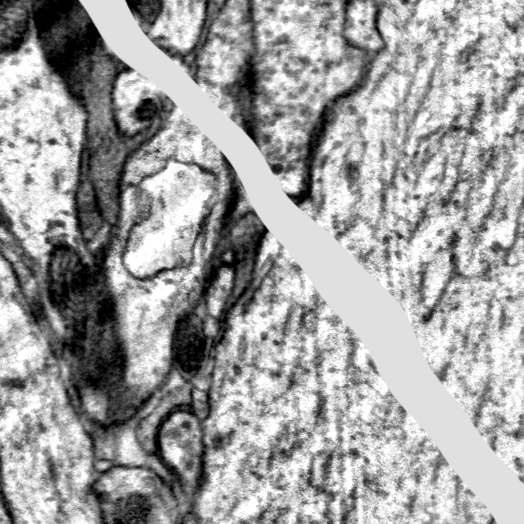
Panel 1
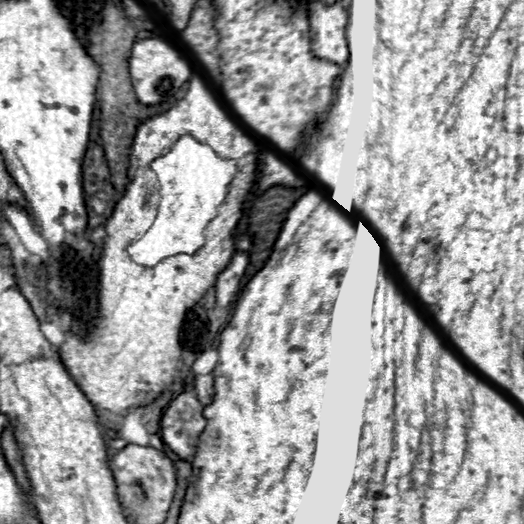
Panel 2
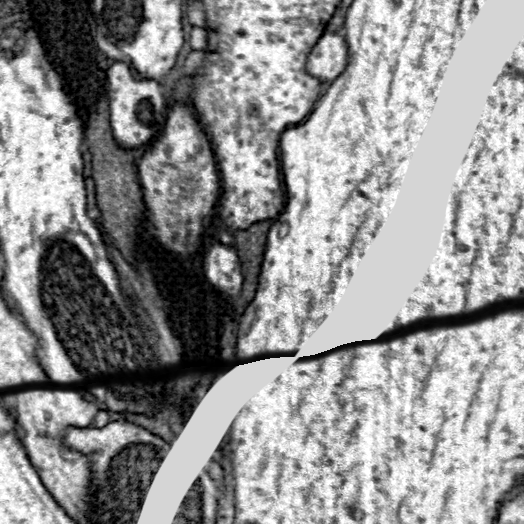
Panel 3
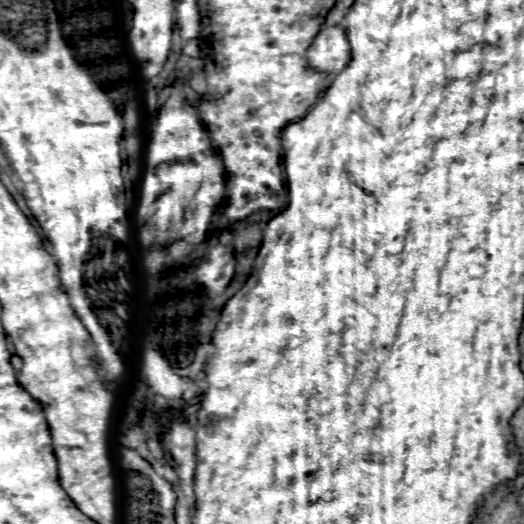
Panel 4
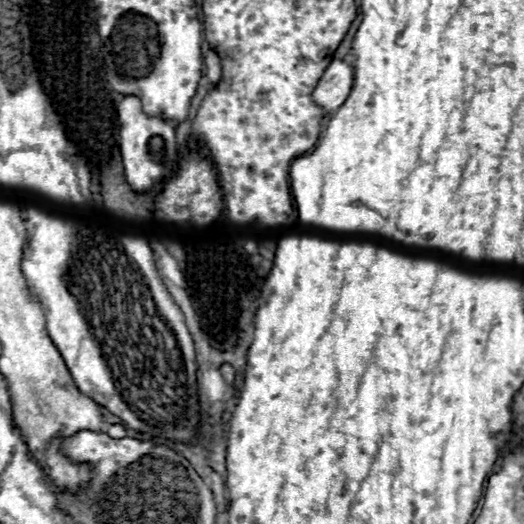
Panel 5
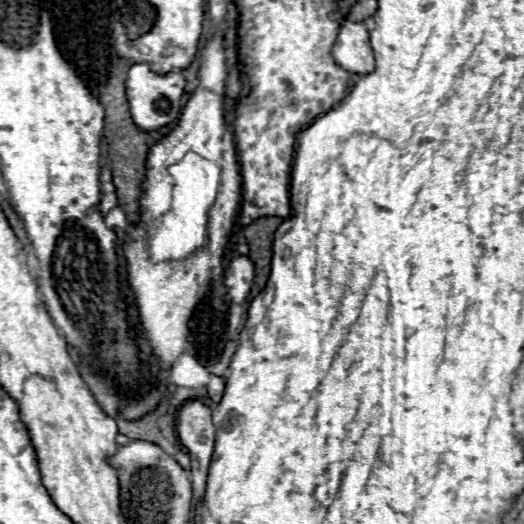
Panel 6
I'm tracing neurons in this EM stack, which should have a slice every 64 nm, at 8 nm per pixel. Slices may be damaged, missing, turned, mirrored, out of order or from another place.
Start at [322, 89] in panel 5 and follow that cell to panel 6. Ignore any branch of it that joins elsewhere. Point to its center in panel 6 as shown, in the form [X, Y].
[352, 51]

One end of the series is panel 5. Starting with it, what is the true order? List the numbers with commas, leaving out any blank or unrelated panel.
5, 3, 4, 6, 1, 2

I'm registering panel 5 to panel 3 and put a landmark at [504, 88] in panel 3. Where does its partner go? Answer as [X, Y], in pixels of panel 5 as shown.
[480, 74]

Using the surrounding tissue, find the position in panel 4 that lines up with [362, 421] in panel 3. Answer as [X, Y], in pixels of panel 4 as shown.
[337, 427]

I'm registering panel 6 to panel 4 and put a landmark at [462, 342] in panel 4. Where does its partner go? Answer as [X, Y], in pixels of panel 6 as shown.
[482, 338]

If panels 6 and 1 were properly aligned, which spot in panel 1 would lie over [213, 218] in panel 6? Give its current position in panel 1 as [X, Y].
[198, 223]

